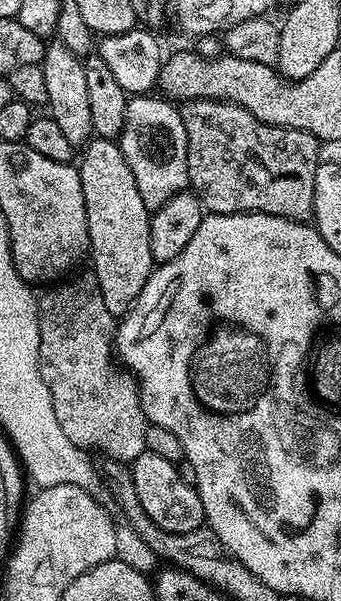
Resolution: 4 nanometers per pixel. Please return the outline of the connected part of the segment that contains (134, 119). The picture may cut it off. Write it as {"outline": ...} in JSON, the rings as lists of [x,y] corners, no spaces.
{"outline":[[[155,94],[132,95],[127,102],[125,126],[121,130],[117,143],[121,154],[125,154],[125,162],[129,162],[129,170],[133,170],[137,191],[141,193],[141,202],[145,202],[148,212],[156,212],[158,208],[165,206],[165,202],[169,202],[169,198],[173,198],[188,187],[185,122],[181,118],[179,108],[170,99],[160,98]]]}

